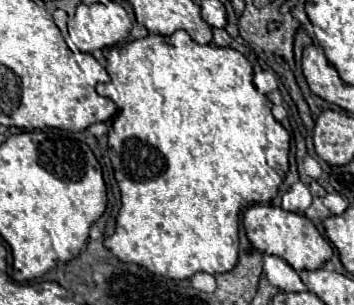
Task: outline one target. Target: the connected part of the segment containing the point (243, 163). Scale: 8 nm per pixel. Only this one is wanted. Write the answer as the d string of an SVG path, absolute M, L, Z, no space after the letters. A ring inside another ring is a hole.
M177 30L171 36L159 36L149 34L145 38L133 40L123 46L113 46L107 54L107 74L111 76L110 83L99 83L96 91L99 95L108 97L116 102L117 90L117 114L111 124L109 132L109 156L115 170L115 180L121 190L121 210L117 216L117 228L115 234L105 240L105 246L121 260L121 262L135 262L151 270L153 274L161 274L173 280L191 278L195 272L207 272L207 274L219 274L229 272L237 264L237 250L239 250L239 212L247 208L249 204L263 204L271 202L279 186L289 172L289 146L291 136L289 132L273 118L271 114L271 102L267 96L259 94L253 86L253 68L249 60L233 50L233 48L219 48L219 46L201 46L191 40L191 36L185 30Z

